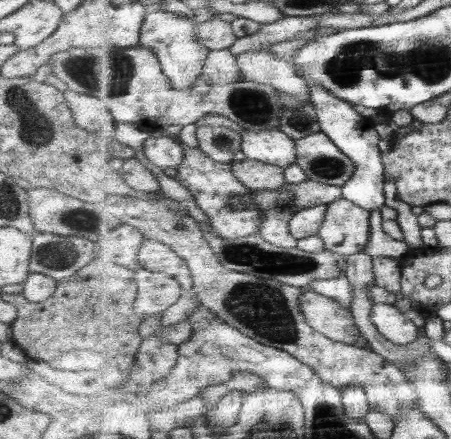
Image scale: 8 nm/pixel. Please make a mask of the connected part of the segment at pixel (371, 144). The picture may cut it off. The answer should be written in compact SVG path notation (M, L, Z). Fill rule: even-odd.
M307 81L310 88L310 99L319 110L319 121L322 130L333 138L333 141L355 161L357 172L349 183L343 186L345 198L365 209L375 211L387 204L386 197L386 167L384 164L384 153L379 149L381 137L375 129L372 118L367 118L357 110L356 105L338 97L333 91L319 84L319 82Z

